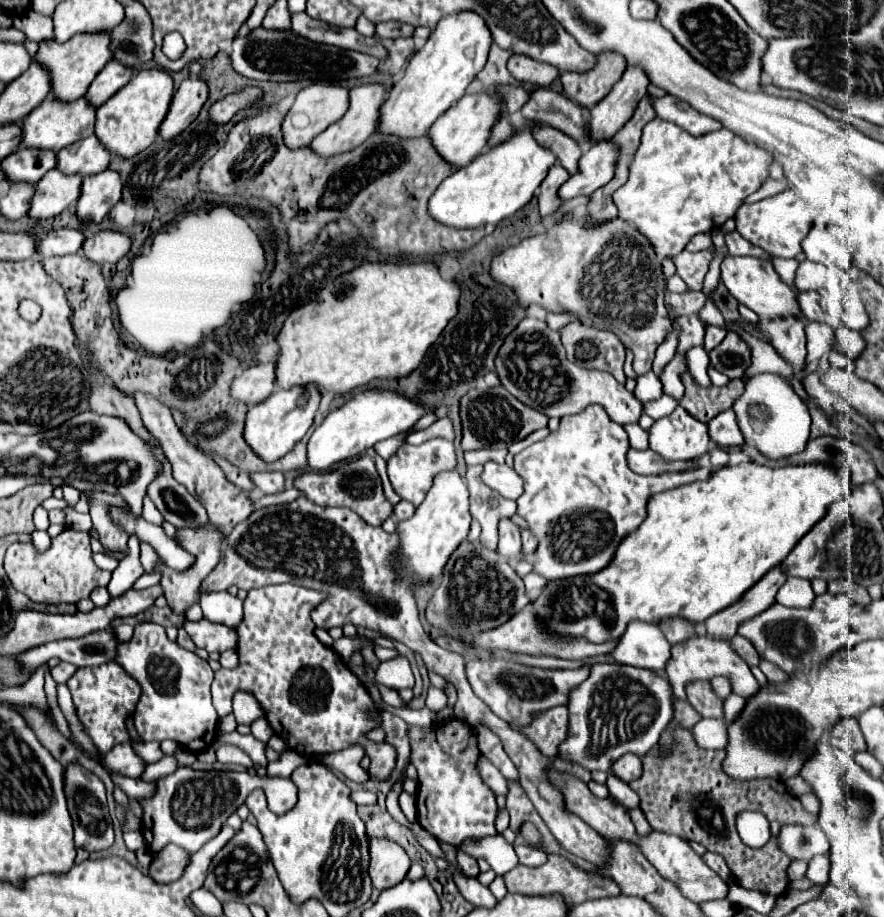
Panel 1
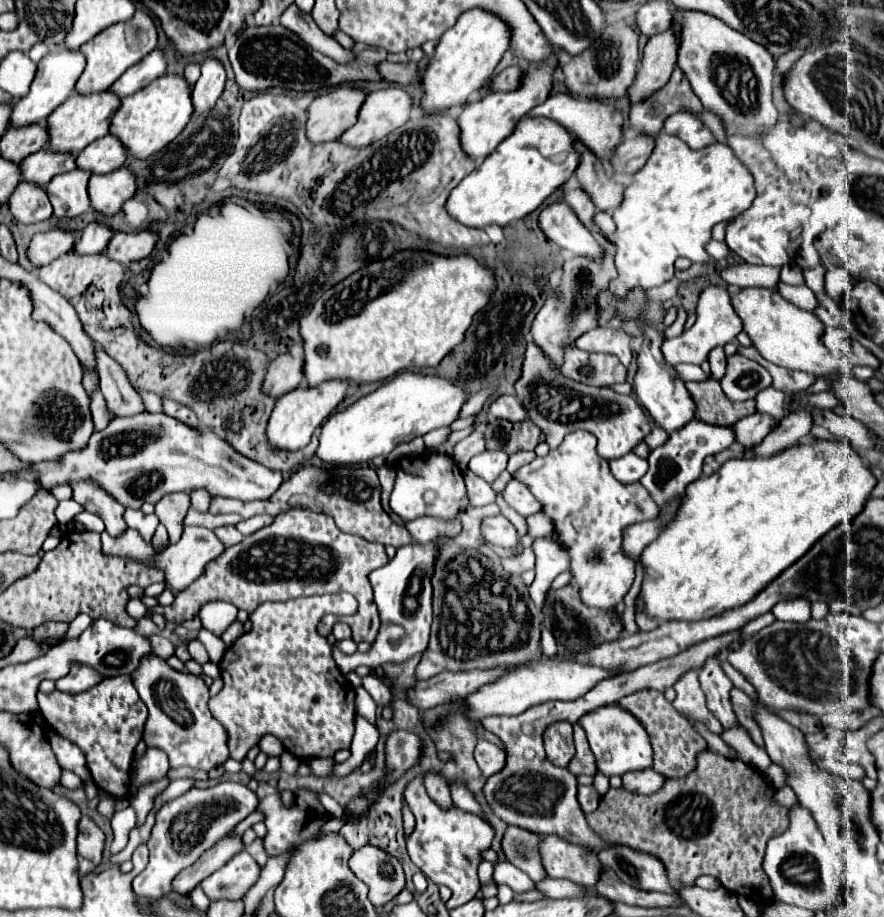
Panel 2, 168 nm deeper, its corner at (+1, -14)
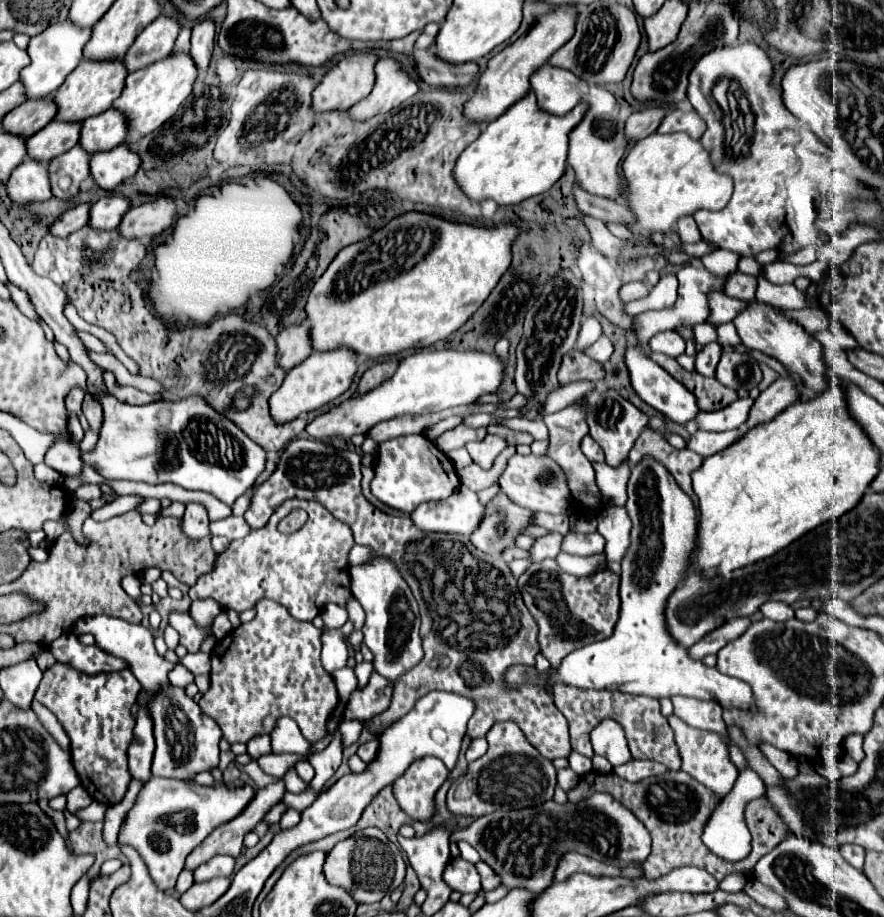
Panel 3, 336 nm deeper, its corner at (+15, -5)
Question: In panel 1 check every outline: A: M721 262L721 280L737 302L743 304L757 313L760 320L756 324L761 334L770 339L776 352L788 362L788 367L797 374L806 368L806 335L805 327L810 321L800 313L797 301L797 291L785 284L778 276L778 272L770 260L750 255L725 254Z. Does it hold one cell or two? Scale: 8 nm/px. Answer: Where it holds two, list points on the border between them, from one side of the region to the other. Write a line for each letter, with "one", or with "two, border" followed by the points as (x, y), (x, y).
A: two, border (800, 314), (796, 317), (760, 319)

